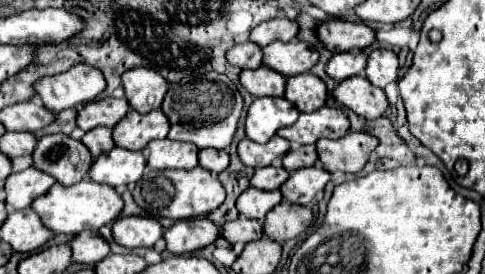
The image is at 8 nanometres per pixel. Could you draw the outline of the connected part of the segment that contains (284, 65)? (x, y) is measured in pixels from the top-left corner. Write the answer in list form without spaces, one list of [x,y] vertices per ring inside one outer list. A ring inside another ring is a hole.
[[[289,41],[289,43],[273,43],[263,47],[263,63],[281,73],[283,77],[299,75],[309,71],[319,59],[317,49],[303,41]]]

